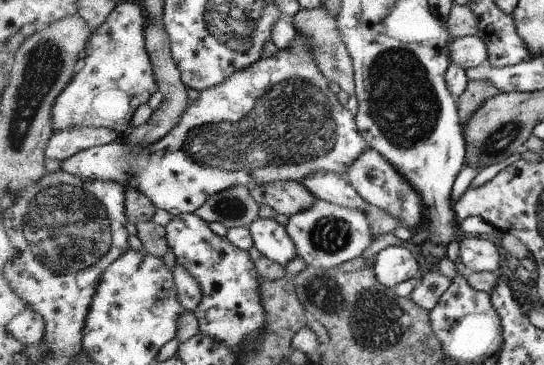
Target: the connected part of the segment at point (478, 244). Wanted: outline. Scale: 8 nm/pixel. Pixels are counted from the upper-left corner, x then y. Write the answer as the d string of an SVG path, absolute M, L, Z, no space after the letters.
M469 236L460 242L459 258L473 273L493 273L501 270L501 252L502 249L487 238Z

